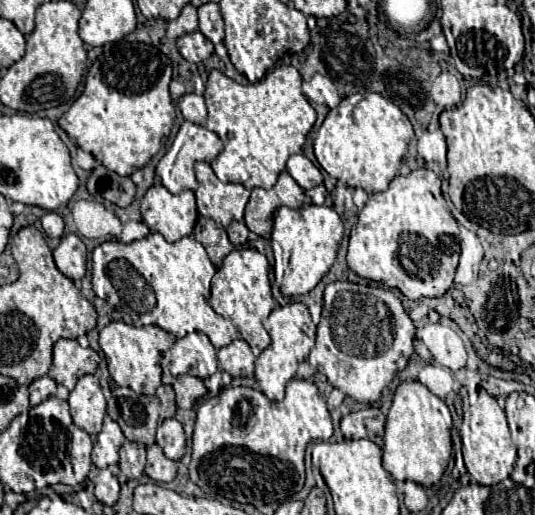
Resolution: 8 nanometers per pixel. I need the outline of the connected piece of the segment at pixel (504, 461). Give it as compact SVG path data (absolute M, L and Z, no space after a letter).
M479 389L475 397L469 399L463 413L461 425L461 439L463 439L463 459L469 475L481 485L497 485L505 481L515 465L517 449L513 447L505 411L497 405L497 399L491 397L485 389Z

